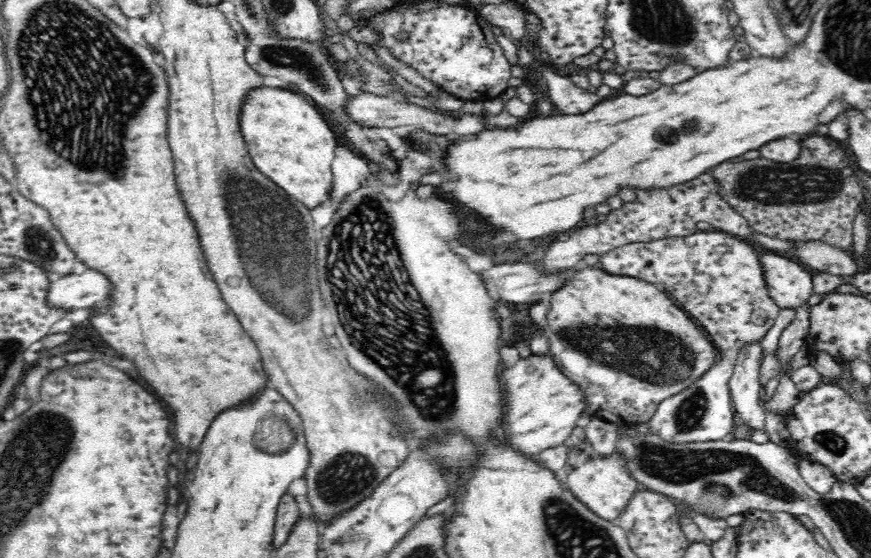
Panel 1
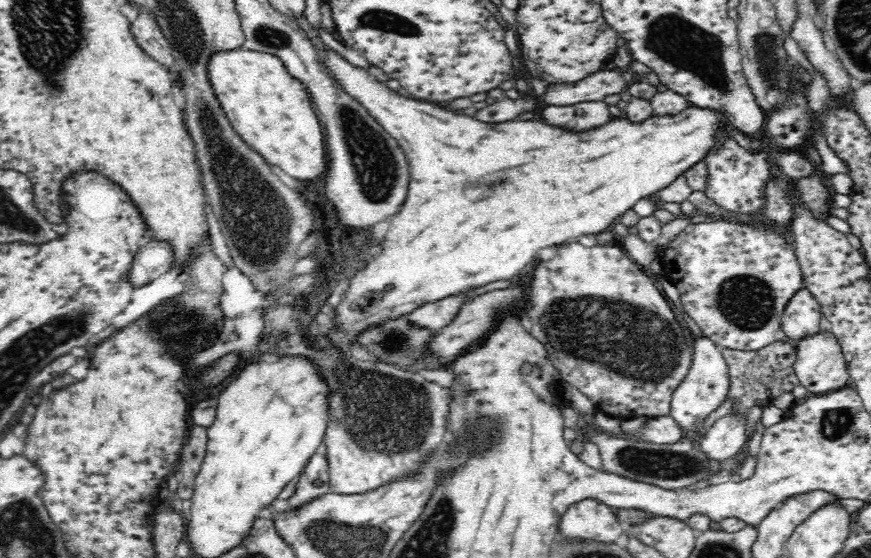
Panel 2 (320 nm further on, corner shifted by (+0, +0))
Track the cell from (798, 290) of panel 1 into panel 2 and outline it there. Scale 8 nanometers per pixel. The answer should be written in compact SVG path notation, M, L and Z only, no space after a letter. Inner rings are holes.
M802 286L796 290L790 302L786 304L781 318L781 330L792 343L799 338L814 334L820 330L822 316L820 304L811 292Z

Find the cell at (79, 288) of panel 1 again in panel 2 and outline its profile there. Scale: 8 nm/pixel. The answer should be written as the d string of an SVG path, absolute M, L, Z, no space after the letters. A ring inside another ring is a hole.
M144 242L132 258L132 266L127 271L127 282L133 288L148 284L170 270L171 247L165 243Z

